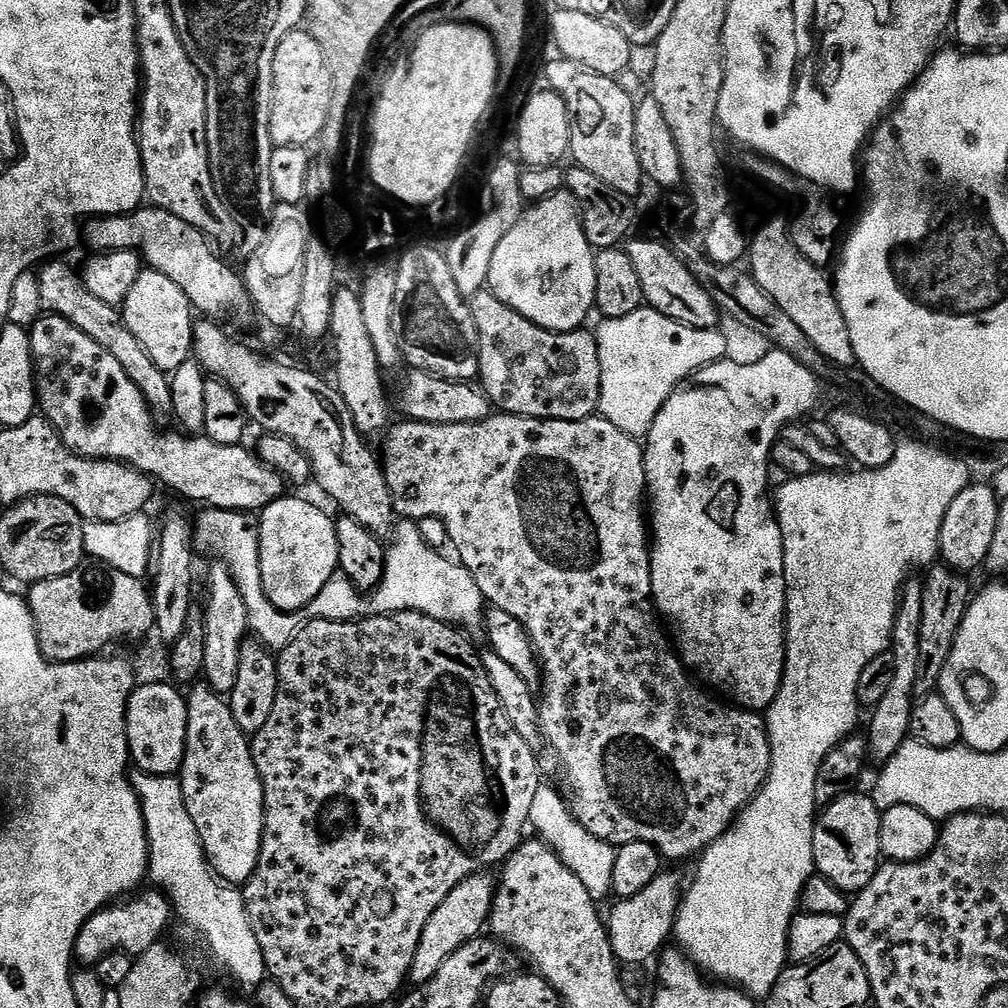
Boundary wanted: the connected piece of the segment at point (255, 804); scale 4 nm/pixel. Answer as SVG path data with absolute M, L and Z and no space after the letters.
M197 683L192 690L186 696L186 750L178 773L186 810L190 810L190 818L194 818L198 838L212 871L226 884L243 886L258 866L262 846L262 782L254 766L249 737L238 726L231 703L207 683Z

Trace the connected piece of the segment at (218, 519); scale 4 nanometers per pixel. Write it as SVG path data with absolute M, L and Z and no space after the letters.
M208 508L200 517L195 517L194 528L198 536L198 544L204 548L212 547L217 552L219 559L230 570L238 590L242 594L242 600L246 602L246 614L248 615L248 627L251 635L259 640L269 650L279 650L296 636L304 627L306 617L313 620L359 620L365 615L364 596L361 589L355 588L342 574L335 574L323 586L322 592L313 601L299 612L277 611L263 590L262 574L259 565L253 557L248 557L248 544L256 546L260 540L257 528L258 520L251 512L231 512L221 508Z

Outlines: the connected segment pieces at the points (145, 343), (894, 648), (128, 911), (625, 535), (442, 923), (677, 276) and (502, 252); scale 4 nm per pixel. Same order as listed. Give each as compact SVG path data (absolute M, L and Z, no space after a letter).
M141 271L138 282L126 294L122 313L125 325L164 373L177 372L193 355L194 309L182 286L170 282L166 274Z
M909 579L905 583L896 605L896 617L892 627L891 652L894 654L894 678L882 702L871 709L872 721L868 724L868 755L873 761L884 764L896 756L896 751L907 741L912 727L912 706L916 696L918 678L918 630L922 630L922 590L919 579Z
M140 890L131 898L121 899L119 902L113 902L106 908L99 908L93 916L84 925L76 939L74 956L77 961L81 960L81 965L94 966L102 958L106 958L106 954L111 952L128 952L134 958L140 956L146 950L150 950L154 945L161 943L164 931L168 928L168 923L174 920L174 909L172 901L167 895L160 890L152 890L156 892L144 892Z
M493 414L484 420L454 422L453 424L431 424L430 422L407 418L401 419L401 421L401 424L393 423L387 429L386 435L383 437L383 440L385 439L384 456L382 454L382 467L386 478L386 486L392 495L393 504L396 505L396 515L397 517L417 522L422 518L438 518L442 521L448 531L449 545L453 549L456 547L457 554L455 553L455 555L459 557L466 571L474 578L474 582L478 582L478 590L482 590L485 601L493 608L506 610L506 614L514 614L514 618L518 618L518 622L522 622L522 626L527 630L528 636L532 640L532 647L536 649L536 655L542 665L543 672L542 689L544 688L544 696L542 692L538 700L540 706L540 731L546 744L549 744L556 751L556 756L560 759L561 766L564 767L564 776L568 779L569 790L572 791L573 801L571 800L570 804L572 815L579 820L587 832L607 840L613 846L619 846L626 842L650 842L660 851L660 855L665 861L684 860L687 856L699 857L705 848L709 848L736 821L737 816L744 811L747 804L758 795L762 785L767 782L770 766L772 765L772 747L768 737L768 721L761 713L754 712L750 708L739 707L732 702L725 702L723 699L720 699L721 701L711 700L703 692L705 689L686 671L684 661L680 659L669 633L665 631L661 621L658 619L656 606L652 603L652 550L650 547L650 528L646 523L646 489L648 483L646 482L646 466L644 465L645 445L637 437L626 434L618 426L614 426L614 422L605 420L599 414L587 416L585 420L575 420L574 422L535 420L529 416L509 416L507 414Z
M481 870L458 882L458 886L454 886L454 890L446 894L446 902L442 902L442 906L438 906L438 910L430 914L422 930L418 950L414 950L414 962L408 971L408 980L416 983L413 985L428 985L434 974L438 974L438 966L442 966L442 962L446 962L446 958L450 958L450 954L458 950L458 946L473 940L485 931L492 915L492 903L496 897L497 885L497 881L493 877L491 880L488 874L487 871Z
M629 239L626 251L630 262L634 262L634 271L638 274L638 282L642 282L644 304L658 314L666 314L666 318L674 318L674 322L682 322L695 328L716 328L720 323L721 309L716 309L712 301L713 293L705 288L687 270L686 266L674 258L665 241Z
M567 190L525 207L520 221L498 242L487 287L530 322L551 332L574 332L596 306L596 252L586 238L580 209Z

